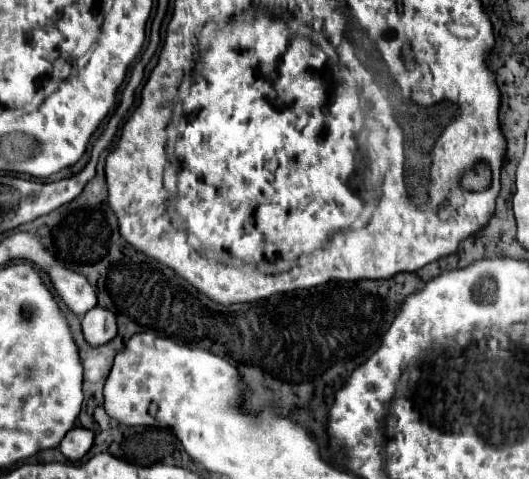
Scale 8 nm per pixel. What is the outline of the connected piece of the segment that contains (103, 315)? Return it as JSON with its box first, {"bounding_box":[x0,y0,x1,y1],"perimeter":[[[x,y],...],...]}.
{"bounding_box":[81,307,117,347],"perimeter":[[[93,307],[89,313],[85,313],[81,327],[83,327],[83,337],[91,347],[101,347],[117,335],[115,315],[101,307]]]}

